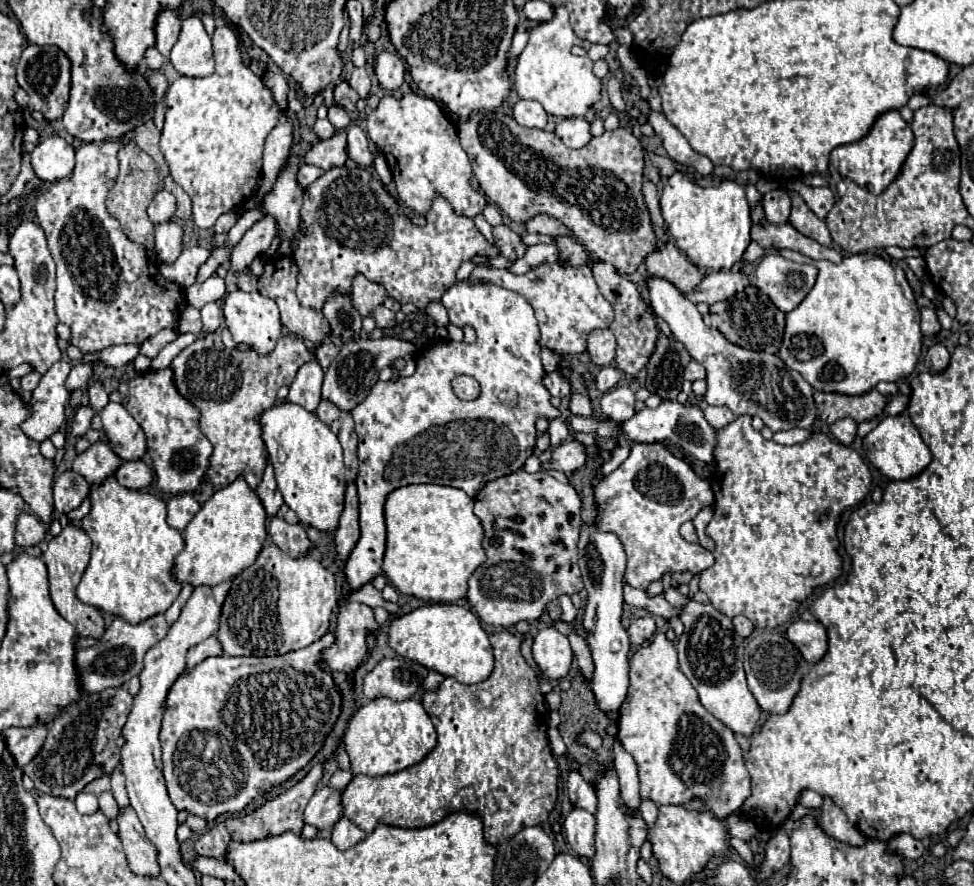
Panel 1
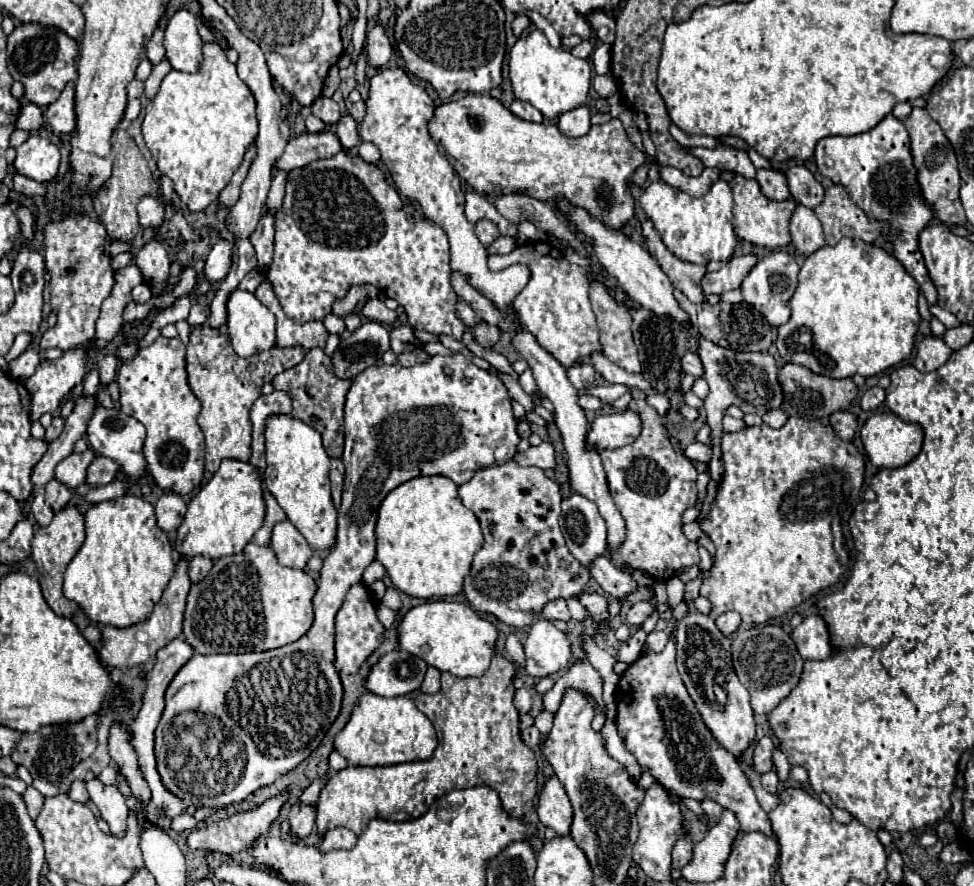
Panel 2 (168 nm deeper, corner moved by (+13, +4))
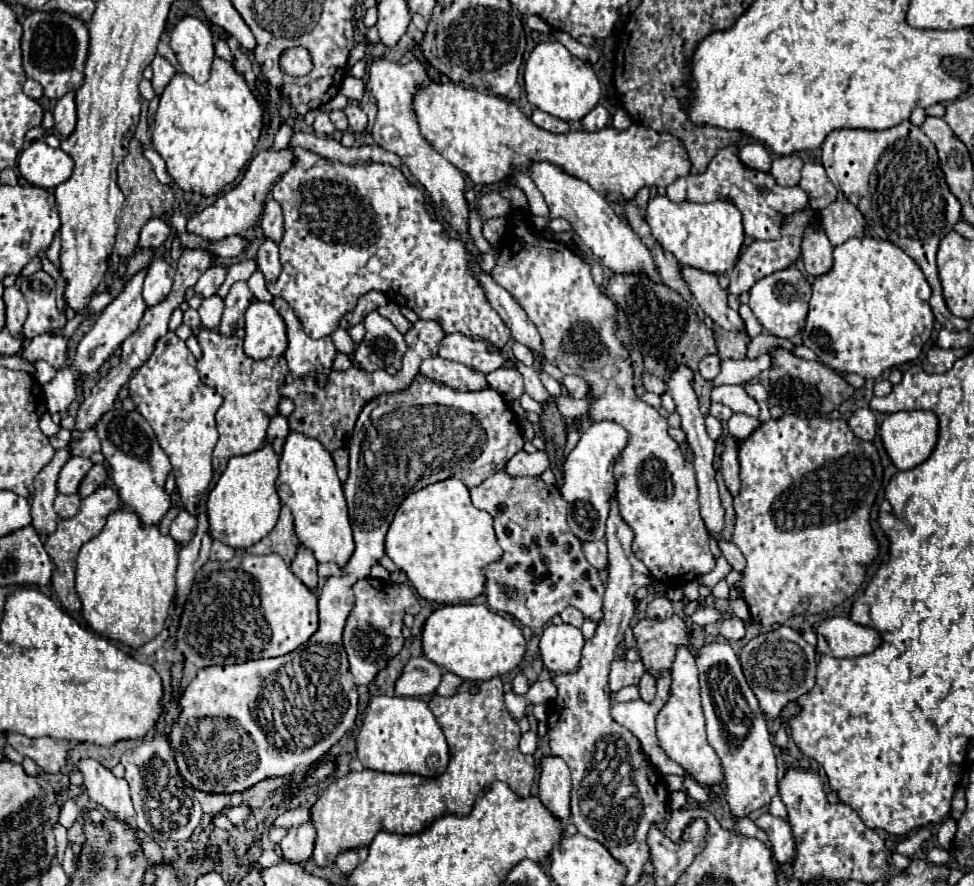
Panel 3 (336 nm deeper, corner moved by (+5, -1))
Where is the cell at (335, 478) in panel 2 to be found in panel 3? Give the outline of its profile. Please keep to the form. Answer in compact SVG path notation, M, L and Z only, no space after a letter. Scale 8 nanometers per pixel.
M336 450L336 452L332 452L332 458L334 458L334 462L336 462L336 470L338 470L338 478L342 480L342 482L346 482L346 478L348 478L348 452L346 450Z

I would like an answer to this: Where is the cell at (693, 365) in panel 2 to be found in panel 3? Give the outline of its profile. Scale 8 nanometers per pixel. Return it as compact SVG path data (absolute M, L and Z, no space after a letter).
M706 356L706 358L702 358L700 364L698 364L698 370L700 370L700 374L706 380L712 380L720 372L720 358L718 356Z

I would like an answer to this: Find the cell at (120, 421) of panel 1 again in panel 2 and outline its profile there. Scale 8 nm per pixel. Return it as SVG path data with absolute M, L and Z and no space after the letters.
M98 407L88 423L88 443L92 445L96 455L108 457L114 463L118 463L120 471L124 471L130 479L138 479L142 473L146 473L146 459L142 453L142 443L146 437L146 429L140 421L136 421L130 415L124 415L118 409L106 409L106 407Z

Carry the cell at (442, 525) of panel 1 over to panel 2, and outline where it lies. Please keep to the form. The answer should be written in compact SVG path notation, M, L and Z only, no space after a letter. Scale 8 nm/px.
M442 475L416 477L390 491L378 511L376 539L376 559L386 567L392 585L420 599L458 595L474 553L484 545L476 515L462 505L456 483Z

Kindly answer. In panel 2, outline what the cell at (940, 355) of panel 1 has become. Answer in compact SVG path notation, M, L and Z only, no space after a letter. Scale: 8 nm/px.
M926 337L916 345L916 359L914 359L914 367L918 371L934 371L938 367L942 367L948 357L950 357L952 349L944 343L944 339L938 337Z

